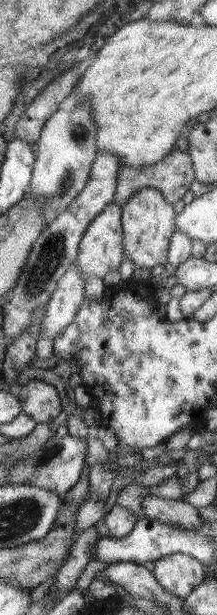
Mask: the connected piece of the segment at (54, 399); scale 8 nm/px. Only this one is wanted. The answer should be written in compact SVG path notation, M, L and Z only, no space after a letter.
M32 378L19 387L16 397L21 402L23 412L37 423L50 423L61 414L58 390L44 380Z

